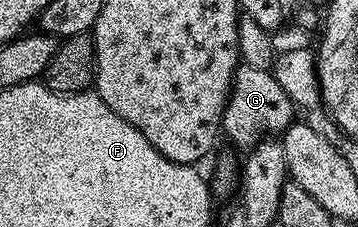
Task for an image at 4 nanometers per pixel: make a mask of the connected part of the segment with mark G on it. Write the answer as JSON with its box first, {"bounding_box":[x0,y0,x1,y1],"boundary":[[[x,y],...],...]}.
{"bounding_box":[221,64,296,152],"boundary":[[[242,64],[235,69],[235,79],[231,82],[231,94],[227,98],[227,107],[223,110],[221,130],[225,138],[227,134],[228,140],[240,152],[251,150],[252,147],[263,141],[268,132],[284,131],[296,121],[296,118],[295,103],[289,100],[285,88],[281,88],[281,84],[277,84],[271,70],[249,68]]]}

